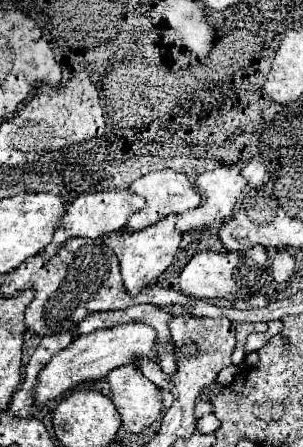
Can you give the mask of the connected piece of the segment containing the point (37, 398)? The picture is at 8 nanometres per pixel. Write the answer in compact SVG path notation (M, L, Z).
M119 324L105 330L95 330L91 334L77 336L67 348L53 354L53 358L41 368L37 376L37 384L33 388L33 404L41 406L51 400L61 398L63 394L75 390L83 384L97 384L101 382L107 372L115 366L123 364L137 364L139 360L151 360L159 362L159 350L157 350L157 330L147 324Z

